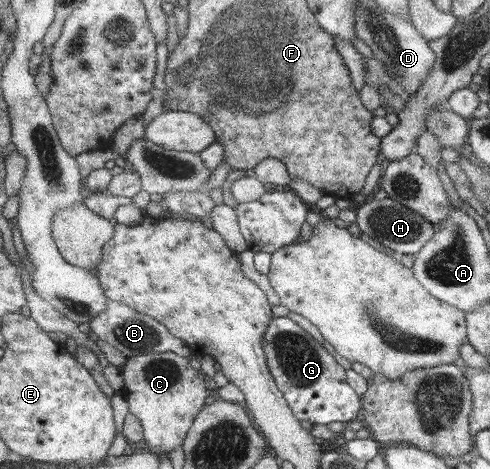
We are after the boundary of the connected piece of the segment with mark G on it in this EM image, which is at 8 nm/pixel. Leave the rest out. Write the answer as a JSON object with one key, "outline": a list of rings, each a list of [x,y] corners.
{"outline":[[[288,315],[273,319],[264,338],[264,349],[270,372],[299,420],[329,425],[333,421],[345,423],[362,417],[362,397],[348,381],[347,371],[317,338]]]}

